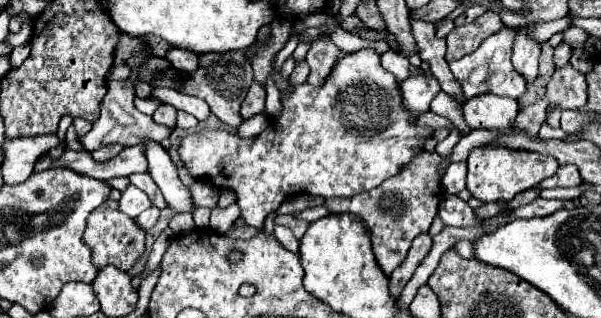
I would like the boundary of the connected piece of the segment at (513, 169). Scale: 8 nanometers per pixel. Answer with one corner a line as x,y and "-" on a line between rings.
473,148
467,158
467,190
481,202
511,200
515,194
537,186
541,180
557,172
559,162
551,156
541,156
527,150
509,150
509,148

